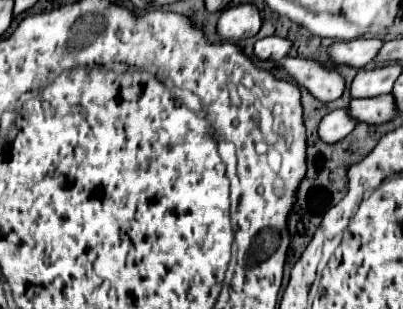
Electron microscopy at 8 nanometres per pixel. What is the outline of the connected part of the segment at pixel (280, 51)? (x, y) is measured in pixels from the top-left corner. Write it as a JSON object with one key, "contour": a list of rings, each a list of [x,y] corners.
{"contour":[[[265,37],[255,43],[255,55],[263,61],[281,61],[293,47],[291,39],[285,37]]]}

